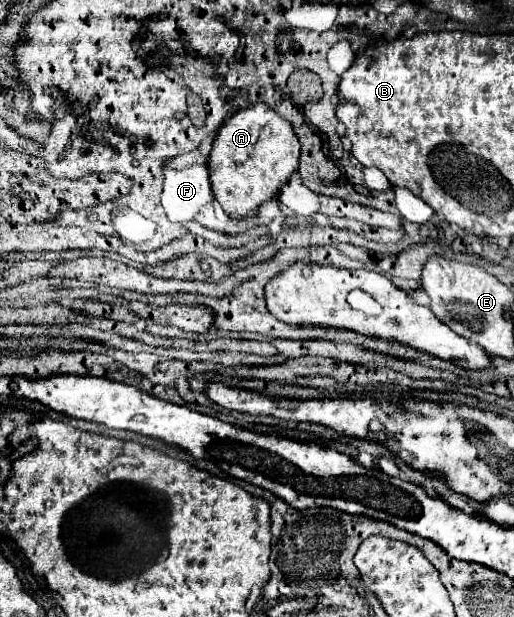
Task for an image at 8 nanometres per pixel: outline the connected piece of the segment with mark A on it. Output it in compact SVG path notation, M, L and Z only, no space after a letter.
M256 103L236 111L220 127L212 143L208 169L216 201L230 217L246 217L280 191L280 187L298 169L298 157L300 141L294 133L294 127L288 125L288 121L266 103Z

